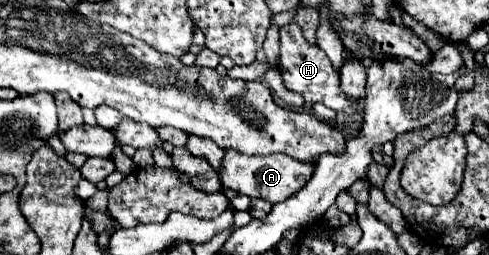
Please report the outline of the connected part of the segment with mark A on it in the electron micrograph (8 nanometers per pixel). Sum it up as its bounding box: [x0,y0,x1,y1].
[221,151,315,203]

